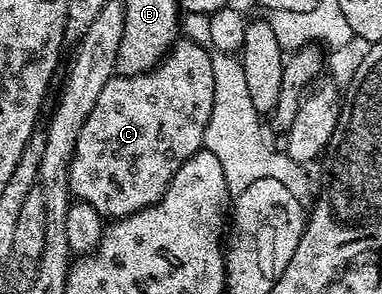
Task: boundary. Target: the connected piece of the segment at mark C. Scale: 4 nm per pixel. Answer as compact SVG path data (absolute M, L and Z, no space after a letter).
M185 37L175 42L168 55L150 71L141 72L135 76L114 74L113 78L107 81L107 85L103 85L103 93L99 93L99 101L95 101L95 109L91 109L91 117L87 117L87 121L83 121L83 129L79 129L79 141L75 141L75 153L69 166L69 189L72 198L91 205L109 221L122 219L131 213L139 213L159 202L167 189L167 185L175 177L177 170L196 151L202 150L205 142L207 121L211 121L211 105L215 105L215 69L211 69L212 60L213 55L202 44L194 43L192 39Z

